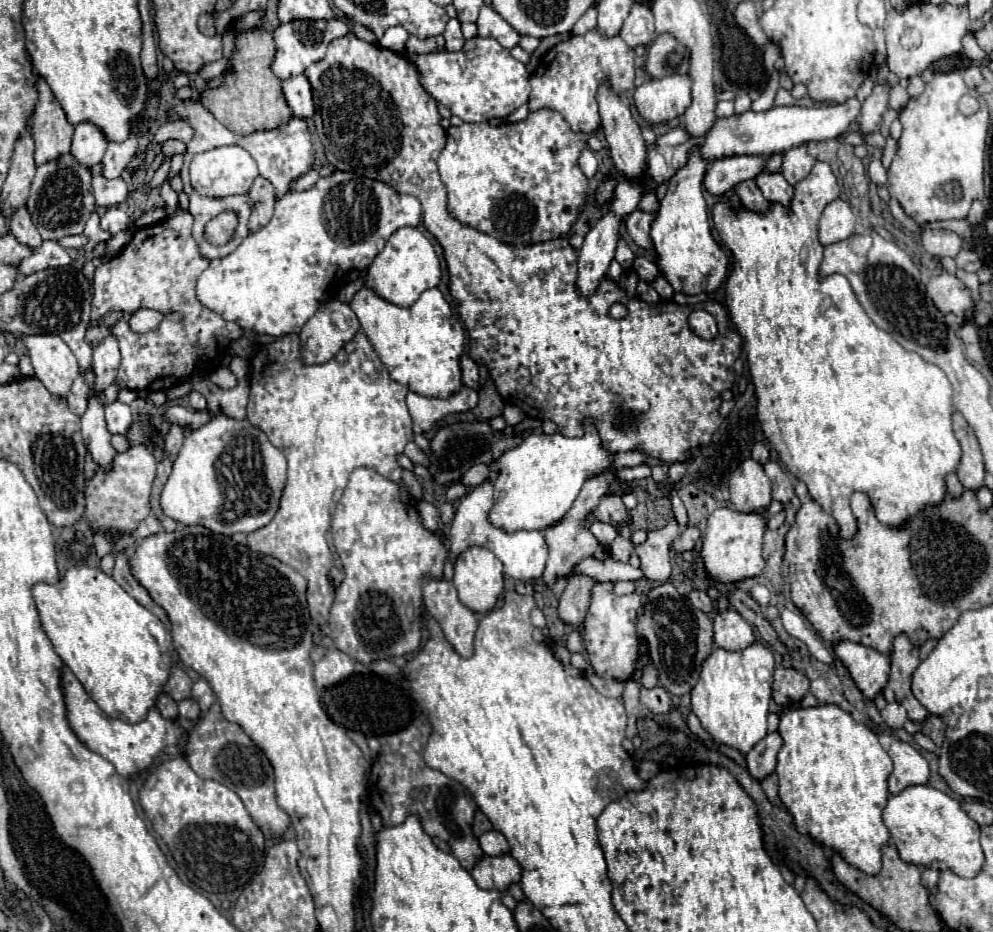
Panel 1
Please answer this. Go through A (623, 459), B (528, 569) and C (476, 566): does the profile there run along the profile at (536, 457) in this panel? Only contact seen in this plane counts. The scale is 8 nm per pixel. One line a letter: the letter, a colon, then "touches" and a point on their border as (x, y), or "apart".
A: touches (613, 461)
B: touches (502, 527)
C: apart

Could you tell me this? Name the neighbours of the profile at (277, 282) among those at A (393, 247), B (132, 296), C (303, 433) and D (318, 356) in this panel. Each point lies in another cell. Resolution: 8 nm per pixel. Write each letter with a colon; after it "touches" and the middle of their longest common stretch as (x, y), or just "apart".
A: touches (387, 240)
B: touches (210, 308)
C: touches (284, 334)
D: touches (313, 314)

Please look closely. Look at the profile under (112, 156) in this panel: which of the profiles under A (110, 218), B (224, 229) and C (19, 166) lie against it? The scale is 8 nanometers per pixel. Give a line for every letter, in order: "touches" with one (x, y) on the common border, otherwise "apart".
A: apart
B: apart
C: apart

